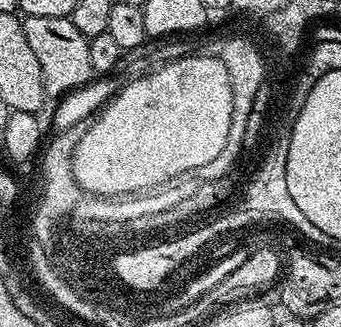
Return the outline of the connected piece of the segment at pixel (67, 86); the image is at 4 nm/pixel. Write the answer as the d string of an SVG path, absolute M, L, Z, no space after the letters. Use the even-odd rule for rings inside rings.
M24 16L22 23L25 39L29 39L29 47L33 50L33 55L37 55L37 63L41 63L43 89L48 98L59 99L92 80L94 73L89 56L89 39L81 35L77 27L73 27L70 17Z

